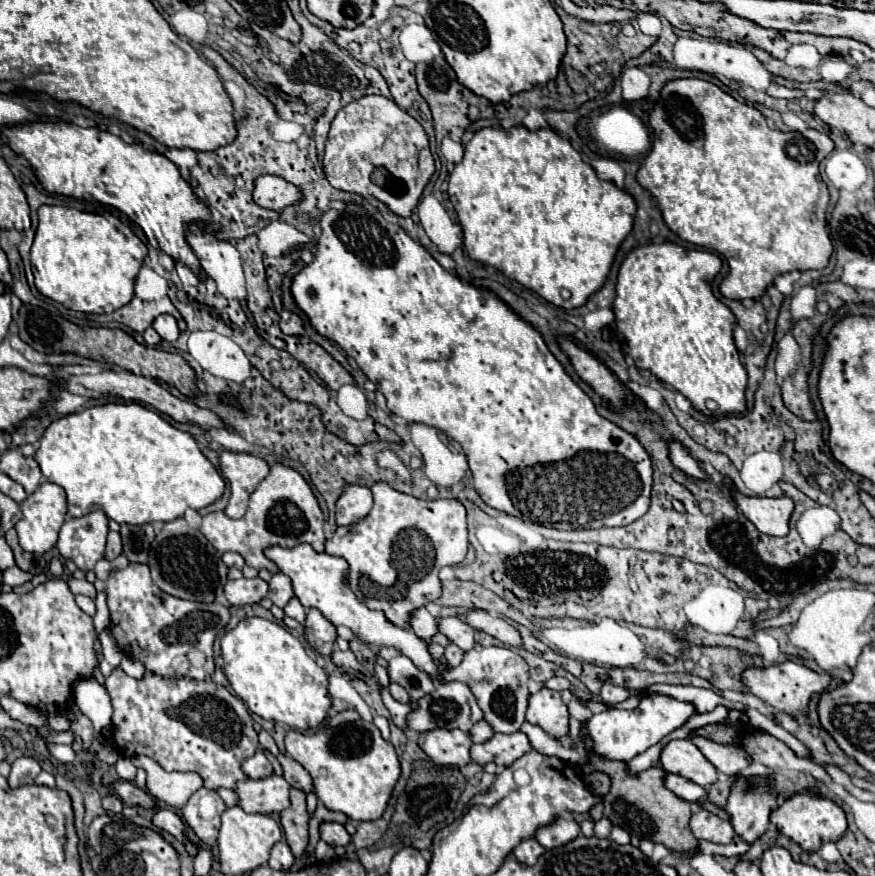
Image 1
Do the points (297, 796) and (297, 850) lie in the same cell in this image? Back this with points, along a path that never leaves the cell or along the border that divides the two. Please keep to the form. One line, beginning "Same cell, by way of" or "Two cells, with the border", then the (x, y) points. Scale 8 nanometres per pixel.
Same cell, by way of (291, 813), (286, 822)

